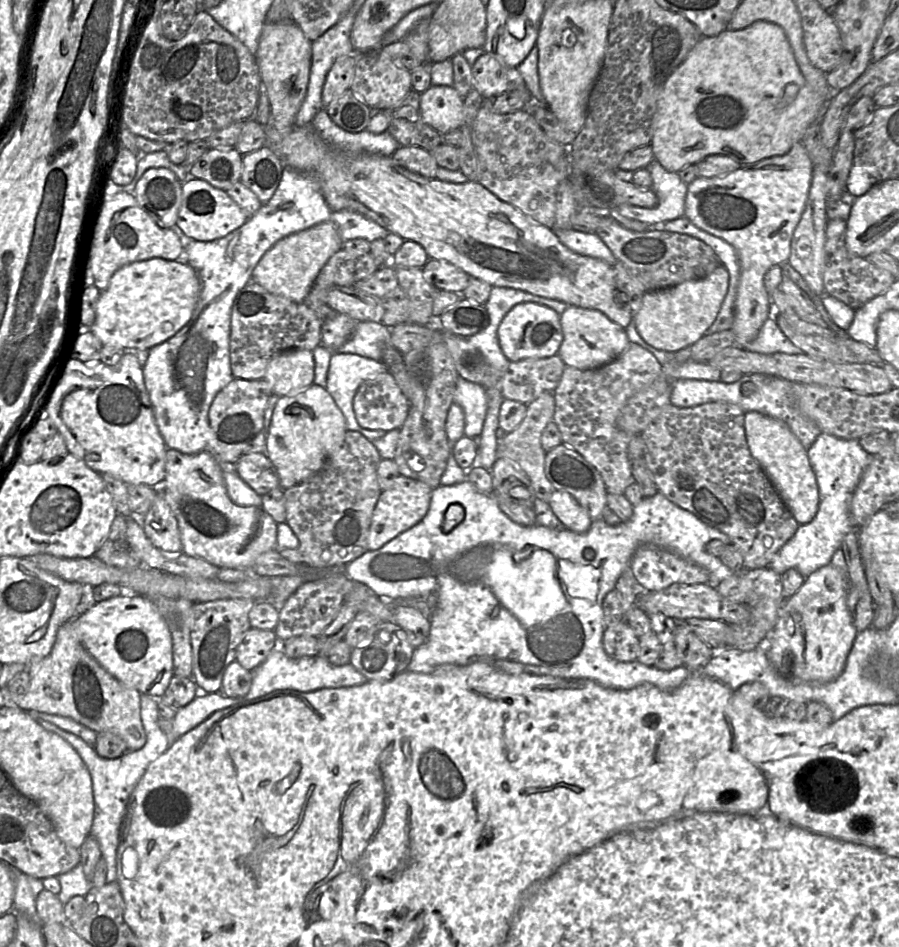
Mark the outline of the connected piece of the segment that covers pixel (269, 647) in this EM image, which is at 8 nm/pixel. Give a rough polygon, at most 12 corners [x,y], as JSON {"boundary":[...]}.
{"boundary":[[251,627],[235,660],[254,671],[279,643],[274,630]]}

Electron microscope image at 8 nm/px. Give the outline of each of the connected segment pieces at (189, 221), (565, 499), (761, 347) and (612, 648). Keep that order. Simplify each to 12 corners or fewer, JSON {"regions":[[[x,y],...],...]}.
{"regions":[[[189,177],[176,224],[214,241],[249,216],[224,190]],[[554,490],[549,505],[565,528],[589,530],[588,512],[569,493]],[[767,319],[745,350],[801,354],[776,320]],[[626,620],[606,626],[610,657],[635,661],[639,637]]]}

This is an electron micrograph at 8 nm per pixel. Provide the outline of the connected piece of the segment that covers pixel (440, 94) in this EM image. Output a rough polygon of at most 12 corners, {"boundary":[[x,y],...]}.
{"boundary":[[453,86],[420,96],[423,121],[441,134],[464,124],[464,98]]}

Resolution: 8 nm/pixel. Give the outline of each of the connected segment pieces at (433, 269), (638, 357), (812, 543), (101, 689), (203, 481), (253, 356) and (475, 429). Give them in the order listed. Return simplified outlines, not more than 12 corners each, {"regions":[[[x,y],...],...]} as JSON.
{"regions":[[[444,259],[422,271],[437,289],[459,294],[472,278]],[[630,343],[599,368],[566,366],[553,392],[562,443],[608,493],[634,481],[616,418],[663,367]],[[823,432],[807,453],[818,511],[769,564],[805,579],[854,530],[851,500],[872,458]],[[83,585],[49,655],[27,666],[9,703],[146,742],[141,693],[84,648],[75,620],[96,603]],[[167,449],[182,552],[252,570],[277,523],[241,506],[208,452]],[[250,281],[232,306],[233,377],[321,344],[322,323]],[[459,376],[453,402],[464,412],[464,435],[478,438],[485,389]]]}

